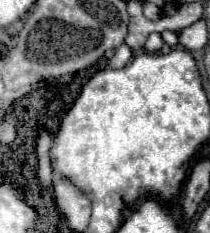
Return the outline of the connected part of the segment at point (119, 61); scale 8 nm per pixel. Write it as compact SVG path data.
M123 43L123 45L117 49L117 53L109 59L109 67L111 67L111 69L121 69L121 67L125 67L125 65L131 61L131 57L133 57L133 51Z

